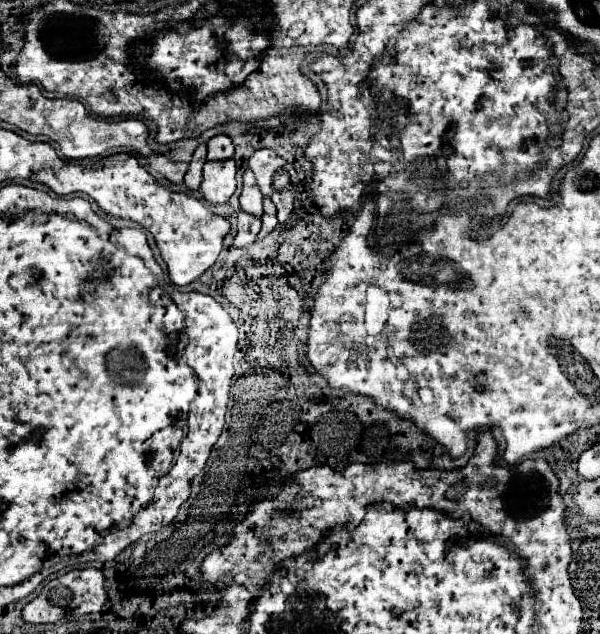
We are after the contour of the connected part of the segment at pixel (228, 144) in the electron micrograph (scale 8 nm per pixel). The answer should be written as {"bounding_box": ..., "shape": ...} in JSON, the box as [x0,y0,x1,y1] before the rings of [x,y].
{"bounding_box":[208,136,234,160],"shape":[[[214,136],[208,140],[208,160],[230,160],[234,156],[234,144],[228,136]]]}

